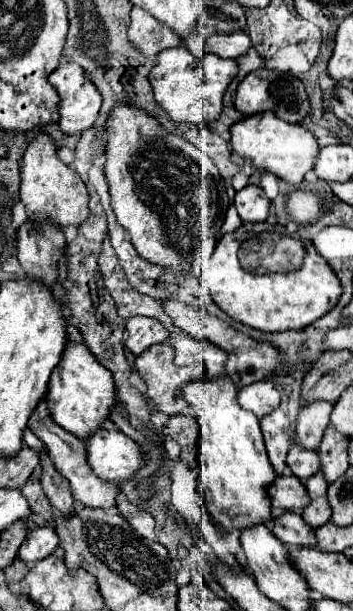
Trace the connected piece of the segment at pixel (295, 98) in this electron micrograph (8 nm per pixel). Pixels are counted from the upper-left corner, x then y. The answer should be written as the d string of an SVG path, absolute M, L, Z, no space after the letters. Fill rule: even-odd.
M258 69L246 75L244 81L236 89L234 107L240 113L248 113L248 115L256 115L262 111L274 111L280 119L290 121L290 123L304 123L306 117L310 117L310 103L308 103L304 83L292 77L290 73L272 71L272 69Z

